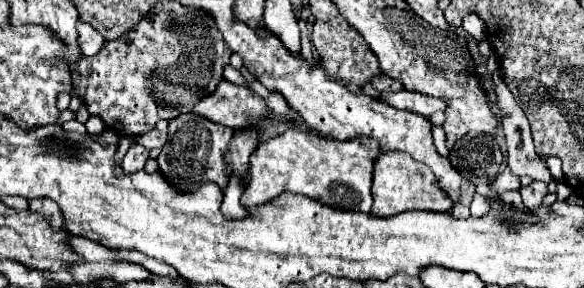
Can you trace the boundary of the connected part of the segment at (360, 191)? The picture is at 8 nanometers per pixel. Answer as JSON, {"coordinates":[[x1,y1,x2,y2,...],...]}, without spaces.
{"coordinates":[[287,131,261,143,249,161,247,185,241,195,241,203,261,205,285,191,311,197,323,205,343,211,369,211,371,199,371,169,373,159,379,157,379,141,371,137,359,137,349,141,327,139,315,133]]}

